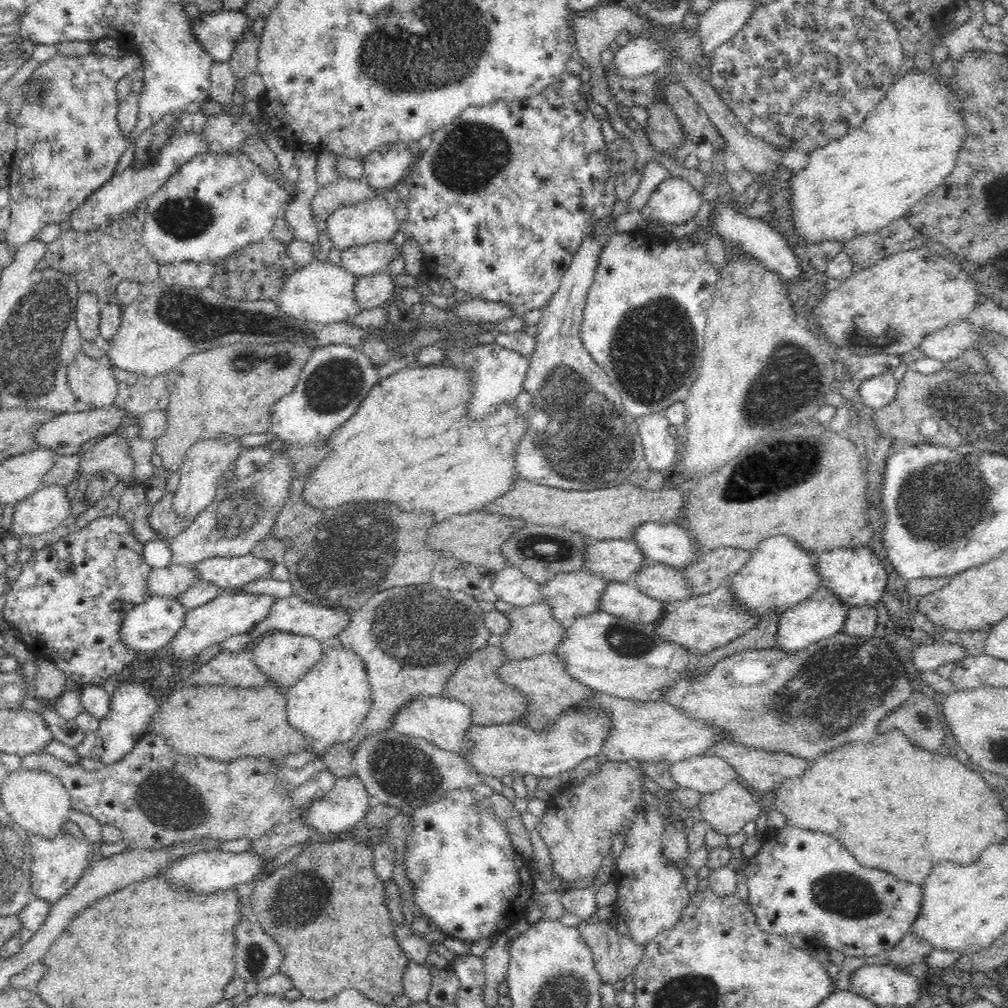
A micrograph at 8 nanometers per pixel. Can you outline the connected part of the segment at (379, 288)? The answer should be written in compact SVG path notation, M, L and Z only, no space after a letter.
M387 270L376 275L357 277L354 285L356 304L361 310L385 306L390 300L395 299L394 287L398 286Z

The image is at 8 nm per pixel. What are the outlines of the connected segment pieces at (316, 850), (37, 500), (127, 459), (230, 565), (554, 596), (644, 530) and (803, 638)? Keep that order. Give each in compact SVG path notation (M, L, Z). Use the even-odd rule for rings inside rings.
M338 837L333 842L311 844L290 864L276 868L272 874L254 884L249 914L280 945L284 959L279 972L292 980L293 988L302 992L303 998L328 1000L344 988L356 988L366 998L390 1005L394 996L403 994L402 979L411 959L396 946L392 918L384 906L387 884L376 877L373 862L374 854L367 842L358 843Z
M55 485L33 492L15 504L10 530L16 537L54 530L72 515L72 494L71 488Z
M108 434L82 454L79 471L88 476L108 471L118 476L119 481L130 484L137 475L135 466L127 437Z
M253 553L236 557L207 558L202 562L194 563L193 568L199 580L211 582L222 592L229 588L240 588L257 578L268 578L276 562L268 562Z
M555 568L554 577L540 585L544 603L552 609L552 617L569 623L600 611L600 597L608 582L584 568L569 573Z
M647 522L635 528L632 540L655 563L681 568L700 556L697 542L678 522Z
M820 586L807 599L788 608L781 616L776 633L776 647L784 652L798 652L840 633L850 609L829 588Z

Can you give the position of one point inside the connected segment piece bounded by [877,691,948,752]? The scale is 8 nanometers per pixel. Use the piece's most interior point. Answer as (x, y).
(919, 717)

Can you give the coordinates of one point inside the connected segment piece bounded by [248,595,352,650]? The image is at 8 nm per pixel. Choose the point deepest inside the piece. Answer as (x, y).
(291, 614)

